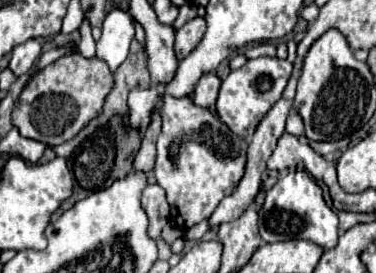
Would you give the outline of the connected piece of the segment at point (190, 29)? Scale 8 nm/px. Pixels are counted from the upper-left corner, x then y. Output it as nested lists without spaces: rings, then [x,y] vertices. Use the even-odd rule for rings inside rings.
[[[195,17],[189,23],[185,23],[179,31],[177,31],[177,39],[175,39],[175,55],[177,59],[185,59],[195,47],[197,43],[203,39],[205,35],[205,19],[203,17]]]

